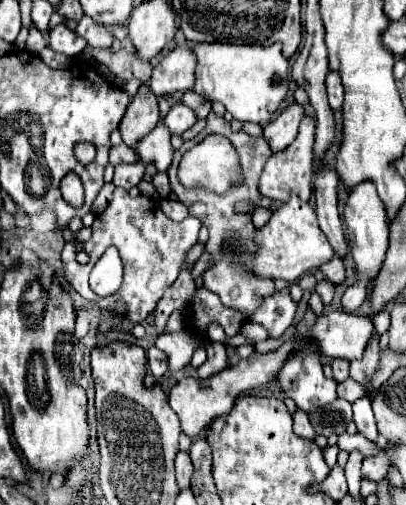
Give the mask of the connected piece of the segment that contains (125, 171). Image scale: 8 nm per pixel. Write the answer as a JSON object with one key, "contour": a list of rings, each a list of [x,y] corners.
{"contour":[[[135,161],[131,165],[117,165],[113,185],[123,187],[123,189],[131,189],[143,179],[143,175],[145,175],[145,165],[141,161]]]}

